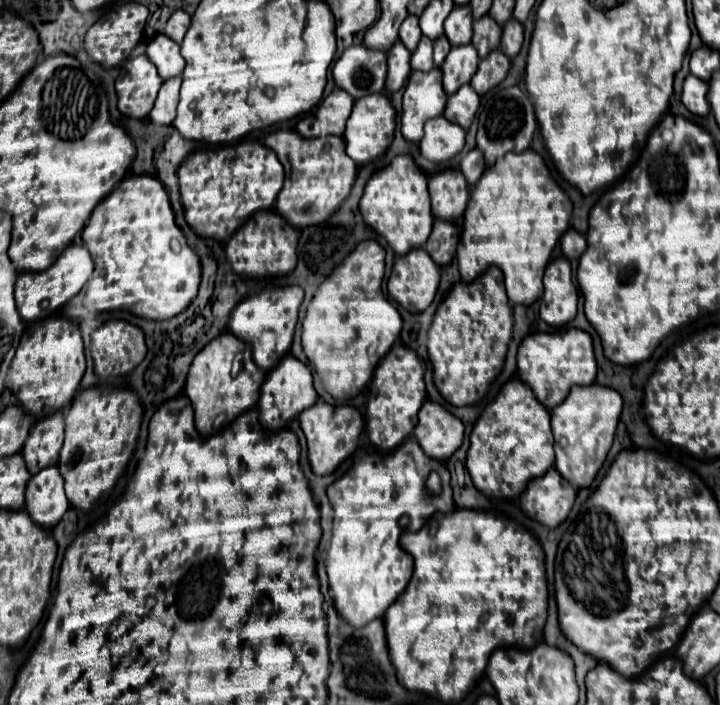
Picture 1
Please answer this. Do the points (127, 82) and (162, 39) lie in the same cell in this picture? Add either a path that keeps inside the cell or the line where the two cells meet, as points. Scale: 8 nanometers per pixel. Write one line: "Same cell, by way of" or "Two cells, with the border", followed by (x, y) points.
Two cells, with the border (143, 53), (156, 66), (158, 74), (163, 78), (163, 81)

